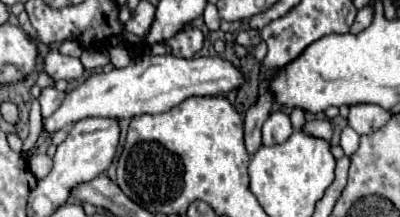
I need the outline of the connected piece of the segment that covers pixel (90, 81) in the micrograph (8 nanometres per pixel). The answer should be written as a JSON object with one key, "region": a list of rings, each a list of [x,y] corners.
{"region":[[[142,55],[130,61],[124,69],[112,69],[110,73],[94,73],[82,85],[68,91],[62,105],[46,119],[42,127],[48,133],[56,133],[66,125],[86,117],[114,117],[126,119],[144,113],[164,113],[194,95],[226,95],[244,83],[244,75],[230,61],[214,57],[180,59],[174,55],[152,57]]]}

